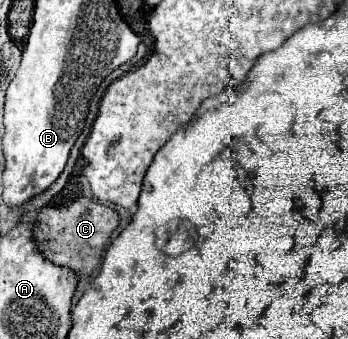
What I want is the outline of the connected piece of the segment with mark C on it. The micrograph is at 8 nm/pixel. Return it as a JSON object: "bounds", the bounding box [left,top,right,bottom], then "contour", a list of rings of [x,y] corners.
{"bounds":[32,198,118,280],"contour":[[[78,198],[68,206],[44,206],[34,222],[32,234],[38,250],[54,264],[70,268],[80,280],[92,280],[102,266],[104,250],[118,226],[118,212],[92,198]]]}

